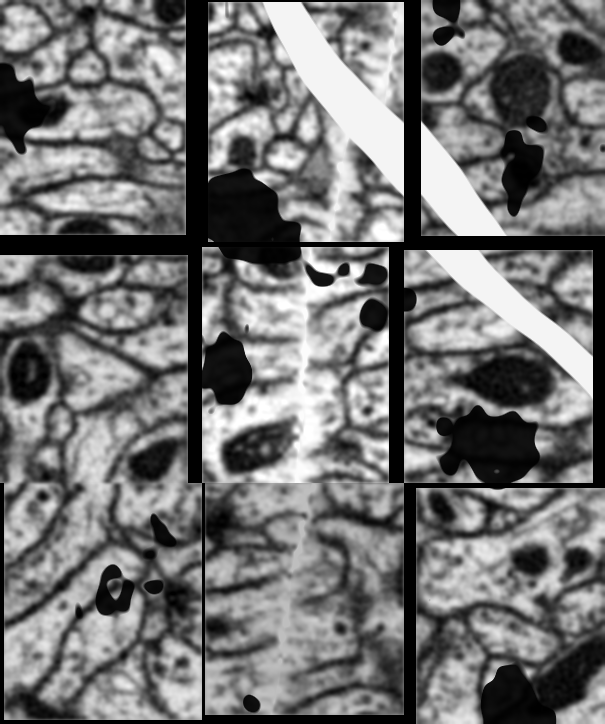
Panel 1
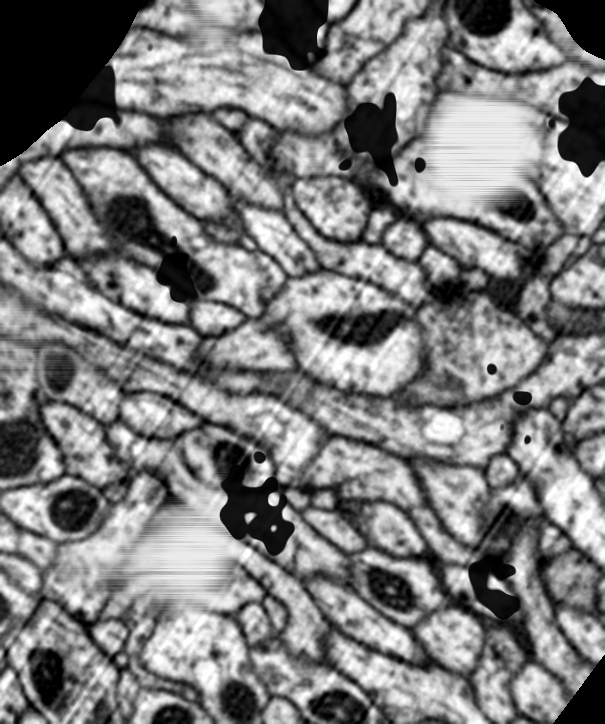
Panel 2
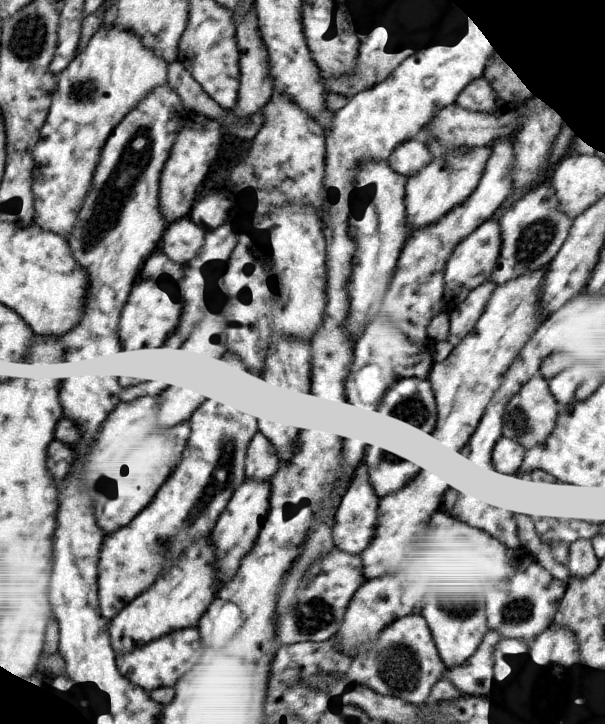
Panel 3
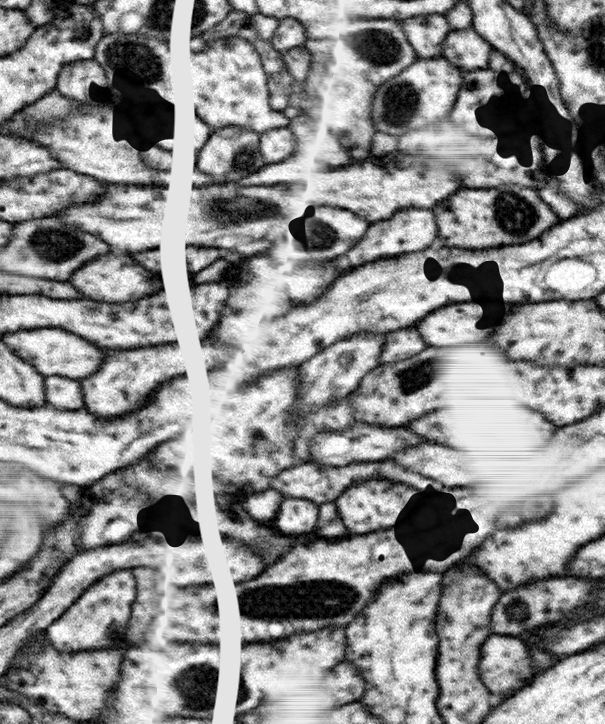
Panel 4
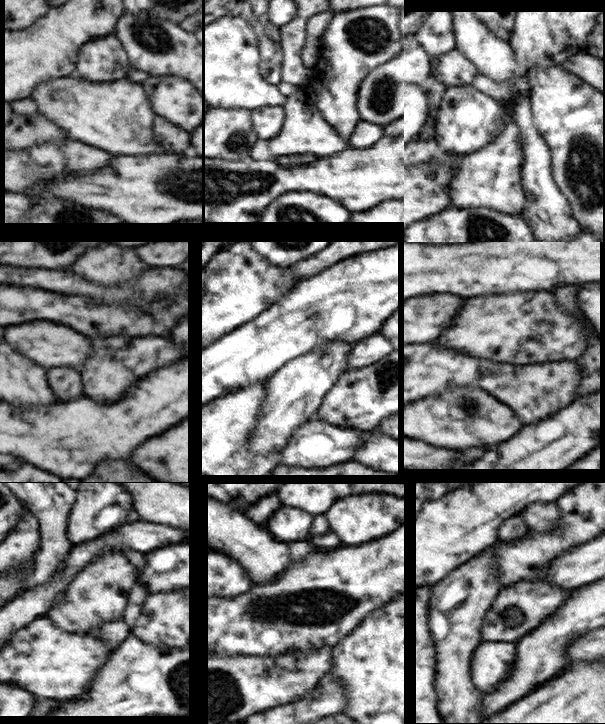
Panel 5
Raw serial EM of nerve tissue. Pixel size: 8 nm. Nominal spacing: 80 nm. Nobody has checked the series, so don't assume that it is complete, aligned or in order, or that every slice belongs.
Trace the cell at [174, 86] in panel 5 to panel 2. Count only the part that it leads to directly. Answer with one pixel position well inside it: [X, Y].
[254, 622]

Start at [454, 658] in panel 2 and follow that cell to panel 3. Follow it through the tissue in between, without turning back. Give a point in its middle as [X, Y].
[579, 182]

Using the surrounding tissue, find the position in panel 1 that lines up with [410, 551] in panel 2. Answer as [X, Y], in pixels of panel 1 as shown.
[83, 301]

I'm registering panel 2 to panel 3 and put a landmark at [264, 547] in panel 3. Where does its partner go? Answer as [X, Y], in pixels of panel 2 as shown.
[135, 321]

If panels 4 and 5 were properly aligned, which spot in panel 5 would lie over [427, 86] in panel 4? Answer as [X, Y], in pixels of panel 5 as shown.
[408, 105]

